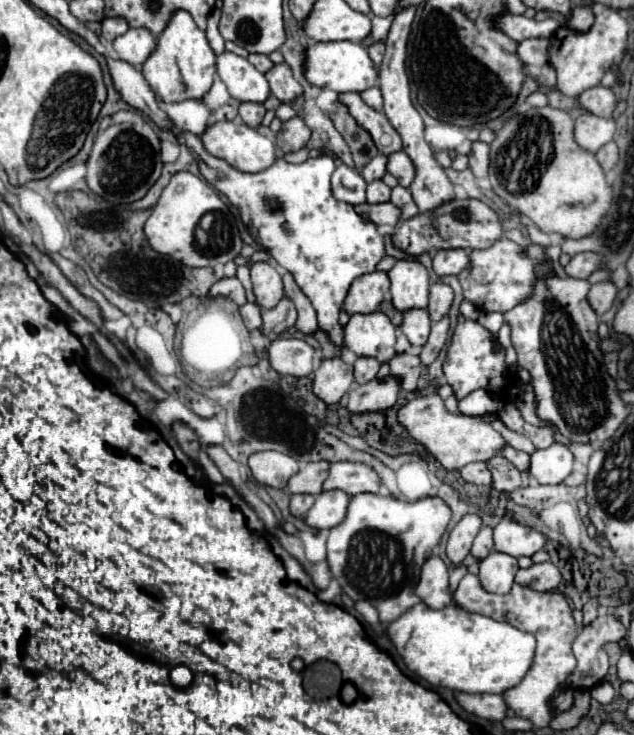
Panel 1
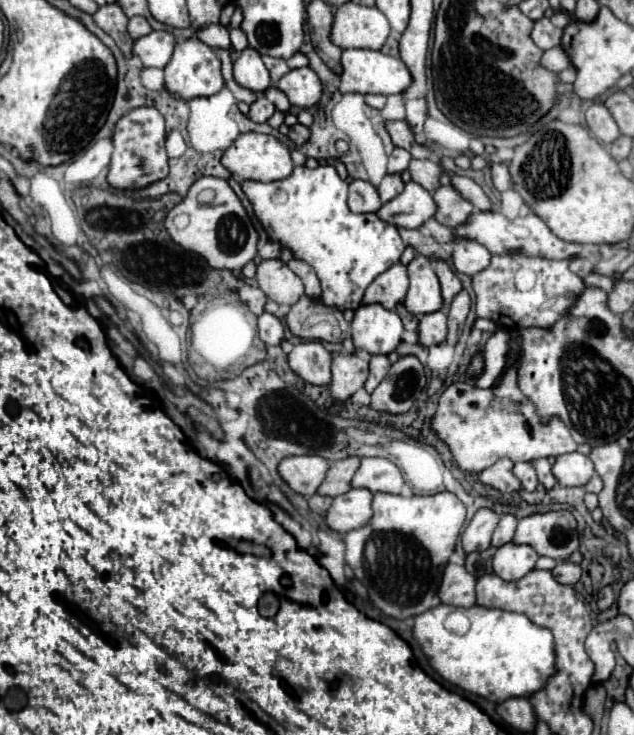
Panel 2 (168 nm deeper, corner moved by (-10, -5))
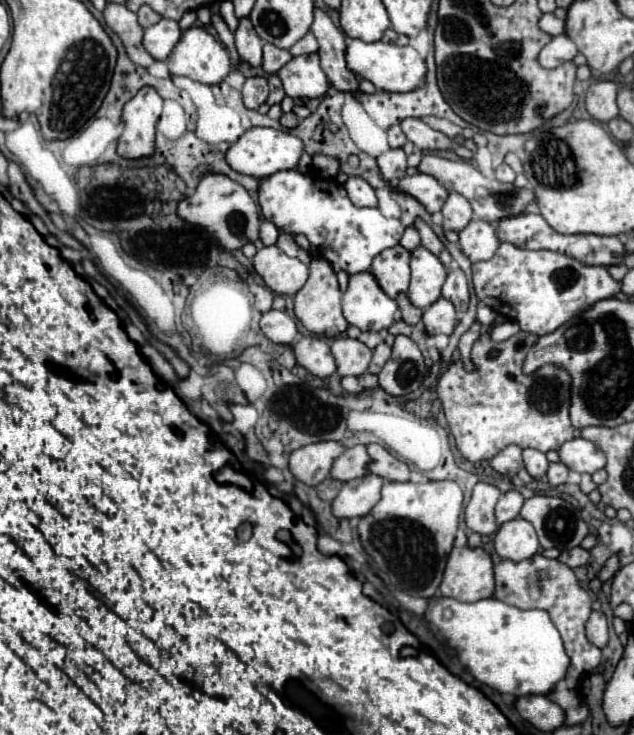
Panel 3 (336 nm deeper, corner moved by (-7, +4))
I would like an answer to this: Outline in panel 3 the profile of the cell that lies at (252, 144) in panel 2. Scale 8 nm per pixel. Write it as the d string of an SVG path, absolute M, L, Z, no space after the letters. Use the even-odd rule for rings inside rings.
M252 127L236 143L230 145L230 149L226 153L226 161L238 173L244 173L244 175L250 175L256 179L264 179L264 177L274 175L276 171L294 169L298 165L302 151L304 151L302 141L294 135L290 135L288 131L270 129L270 127Z

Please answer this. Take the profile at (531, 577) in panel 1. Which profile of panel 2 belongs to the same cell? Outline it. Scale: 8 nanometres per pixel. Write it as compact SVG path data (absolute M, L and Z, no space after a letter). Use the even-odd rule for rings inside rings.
M557 562L557 566L551 572L561 584L575 584L581 578L581 566L573 562Z

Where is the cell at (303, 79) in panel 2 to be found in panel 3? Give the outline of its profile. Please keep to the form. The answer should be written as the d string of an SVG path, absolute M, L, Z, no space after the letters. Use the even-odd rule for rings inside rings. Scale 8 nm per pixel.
M318 53L292 57L280 71L278 77L284 83L284 91L292 99L324 97L328 89L328 77L324 75Z

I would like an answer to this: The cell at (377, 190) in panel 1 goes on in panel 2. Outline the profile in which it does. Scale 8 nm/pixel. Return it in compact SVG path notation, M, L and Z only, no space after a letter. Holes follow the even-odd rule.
M387 174L383 180L381 180L381 186L377 188L379 190L379 196L381 196L381 202L389 202L391 198L395 198L397 194L403 192L403 180L401 180L401 174Z

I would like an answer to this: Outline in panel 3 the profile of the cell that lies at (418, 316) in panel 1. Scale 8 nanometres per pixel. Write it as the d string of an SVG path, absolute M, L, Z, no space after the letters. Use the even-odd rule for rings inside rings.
M440 297L434 305L430 305L424 311L422 321L424 321L428 333L446 333L446 335L450 335L454 325L456 325L456 309L448 299Z

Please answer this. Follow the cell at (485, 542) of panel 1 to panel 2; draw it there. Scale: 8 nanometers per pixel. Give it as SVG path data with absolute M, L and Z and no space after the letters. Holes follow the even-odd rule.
M503 514L499 524L497 524L497 530L493 534L493 546L503 546L507 542L513 540L513 534L515 534L515 528L517 528L517 516L513 514Z

